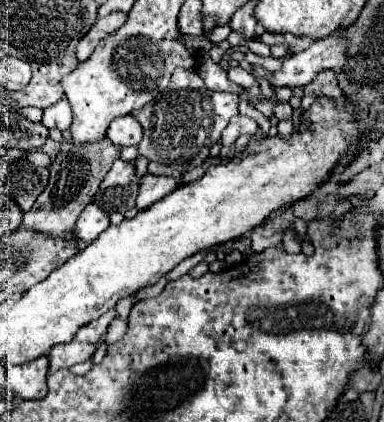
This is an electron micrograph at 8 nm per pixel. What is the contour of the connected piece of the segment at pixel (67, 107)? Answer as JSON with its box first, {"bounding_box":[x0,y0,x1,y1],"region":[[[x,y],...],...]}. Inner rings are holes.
{"bounding_box":[43,98,73,130],"region":[[[63,98],[57,104],[49,106],[43,114],[43,124],[47,128],[59,128],[59,130],[67,130],[71,126],[73,114],[71,114],[71,104]]]}

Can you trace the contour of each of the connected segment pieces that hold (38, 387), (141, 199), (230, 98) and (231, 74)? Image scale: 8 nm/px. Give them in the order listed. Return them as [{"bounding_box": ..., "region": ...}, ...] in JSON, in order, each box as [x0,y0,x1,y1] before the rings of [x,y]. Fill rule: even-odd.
[{"bounding_box":[7,356,49,400],"region":[[[47,356],[39,360],[31,360],[27,364],[19,364],[19,366],[9,364],[7,384],[23,400],[43,398],[47,394],[47,370],[49,370]]]},{"bounding_box":[137,174,177,210],"region":[[[145,174],[141,178],[141,188],[139,188],[139,196],[137,196],[137,208],[139,210],[149,208],[153,202],[161,200],[169,192],[173,192],[175,188],[177,188],[177,180],[173,176]]]},{"bounding_box":[133,68,239,162],"region":[[[177,68],[171,76],[169,90],[145,104],[141,110],[133,112],[133,116],[141,122],[145,132],[139,144],[139,156],[147,156],[149,160],[179,158],[205,162],[211,146],[221,140],[223,128],[229,124],[233,116],[239,114],[237,102],[237,94],[207,90],[207,86],[195,70]]]},{"bounding_box":[227,66,261,98],"region":[[[241,66],[230,68],[231,69],[227,71],[228,79],[247,89],[250,98],[251,98],[251,90],[253,90],[253,92],[257,92],[257,94],[261,93],[258,81],[255,80],[248,71],[244,70]]]}]

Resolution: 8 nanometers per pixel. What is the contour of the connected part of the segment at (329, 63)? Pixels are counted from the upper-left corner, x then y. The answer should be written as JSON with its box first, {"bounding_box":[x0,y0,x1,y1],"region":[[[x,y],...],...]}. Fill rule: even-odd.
{"bounding_box":[273,32,347,88],"region":[[[339,32],[317,40],[313,46],[309,46],[303,52],[293,54],[291,58],[283,60],[283,70],[273,74],[275,84],[273,88],[279,86],[289,86],[289,88],[303,88],[307,86],[317,72],[321,70],[335,70],[341,68],[347,62],[347,42],[341,38]]]}

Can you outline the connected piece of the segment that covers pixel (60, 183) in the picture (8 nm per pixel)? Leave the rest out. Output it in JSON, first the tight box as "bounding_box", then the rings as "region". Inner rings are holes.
{"bounding_box":[23,136,121,236],"region":[[[107,136],[99,142],[89,144],[73,144],[73,150],[67,154],[57,154],[51,164],[51,176],[45,190],[35,200],[33,208],[23,216],[23,228],[33,228],[43,234],[51,236],[71,236],[75,222],[87,204],[95,198],[99,184],[103,182],[105,174],[113,166],[113,162],[121,156],[121,146],[115,146]]]}

